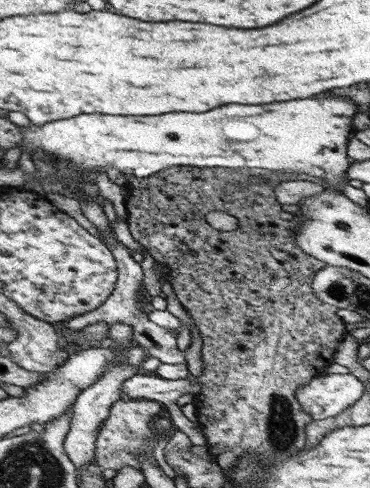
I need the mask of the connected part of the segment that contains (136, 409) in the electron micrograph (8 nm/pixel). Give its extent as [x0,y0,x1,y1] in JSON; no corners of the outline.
[95,400,161,471]

